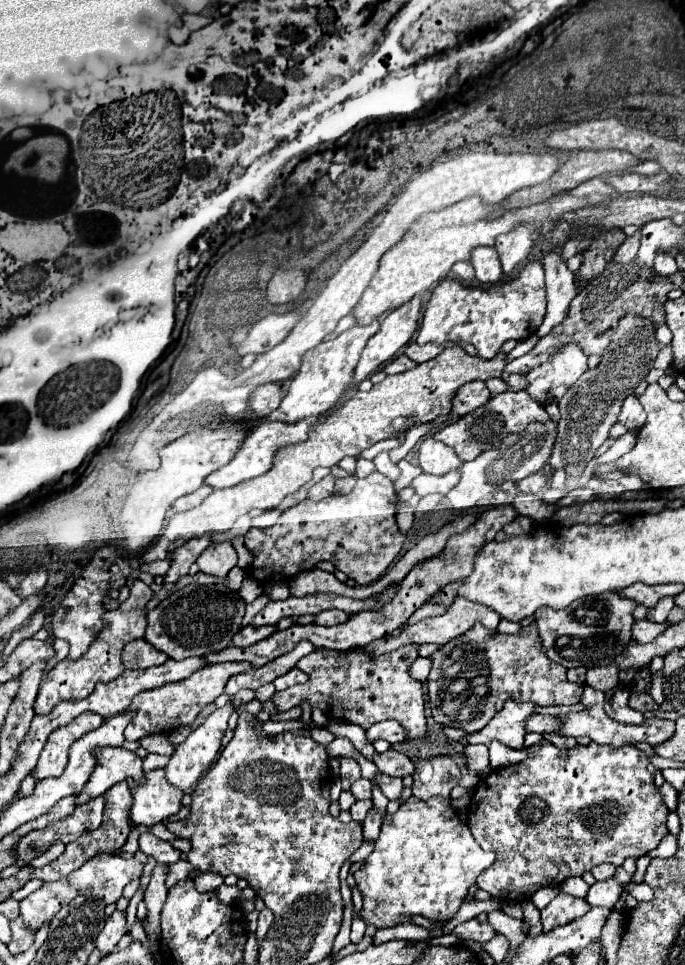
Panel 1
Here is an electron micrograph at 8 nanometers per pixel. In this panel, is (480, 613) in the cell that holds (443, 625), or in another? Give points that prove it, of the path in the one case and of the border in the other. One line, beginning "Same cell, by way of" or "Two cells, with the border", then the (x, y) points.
Same cell, by way of (453, 625)

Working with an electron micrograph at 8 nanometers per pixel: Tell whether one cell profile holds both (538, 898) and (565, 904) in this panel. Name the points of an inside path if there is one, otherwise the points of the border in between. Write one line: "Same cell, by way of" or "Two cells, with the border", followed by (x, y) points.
Two cells, with the border (541, 911), (546, 906), (548, 906), (548, 904), (550, 904), (550, 902), (556, 896), (558, 896), (558, 894), (561, 891)

